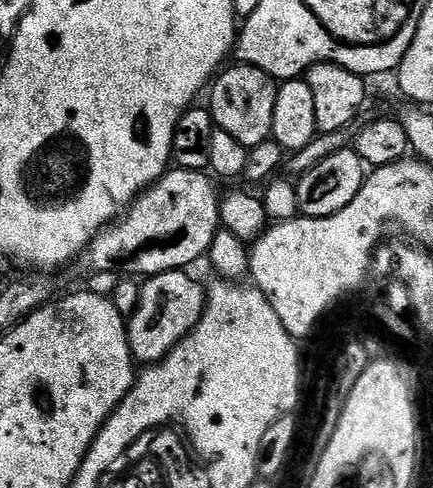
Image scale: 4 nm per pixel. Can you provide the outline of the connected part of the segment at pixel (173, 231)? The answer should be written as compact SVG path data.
M179 168L167 171L137 195L118 219L95 234L81 251L78 264L96 272L123 268L123 273L138 278L191 267L199 257L207 255L220 228L220 194L209 179L203 171Z

